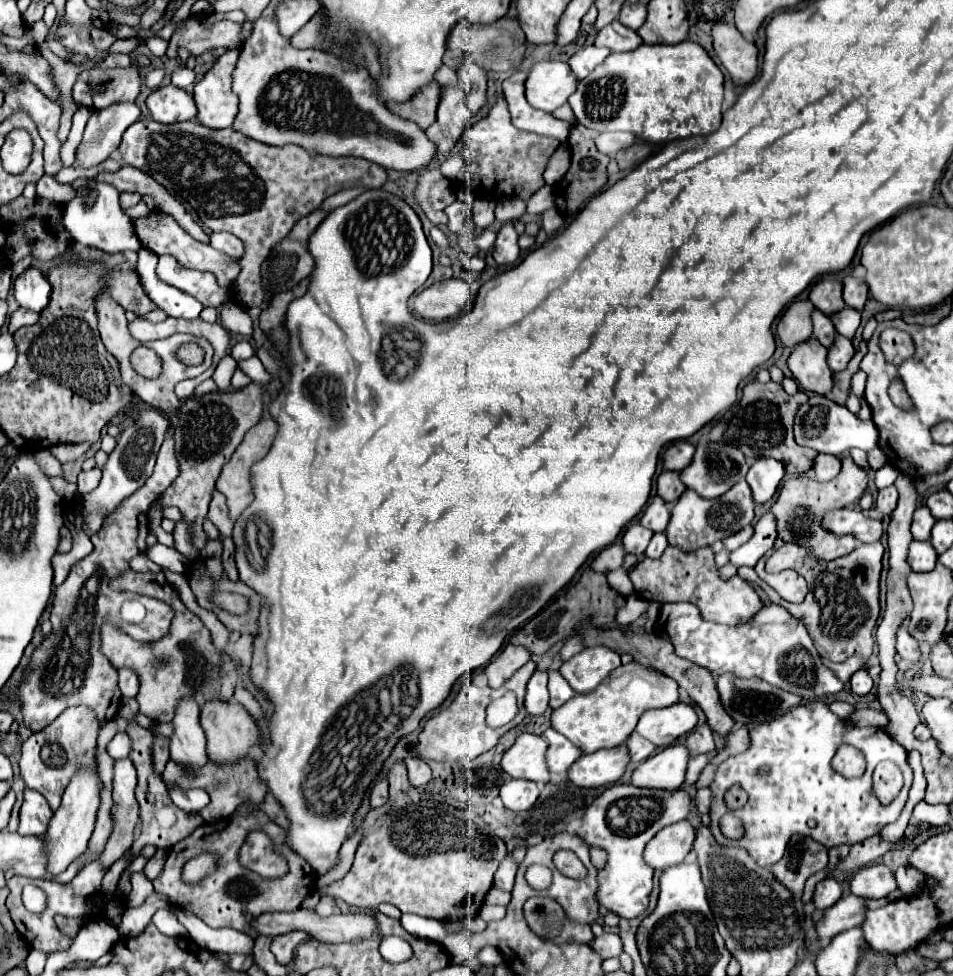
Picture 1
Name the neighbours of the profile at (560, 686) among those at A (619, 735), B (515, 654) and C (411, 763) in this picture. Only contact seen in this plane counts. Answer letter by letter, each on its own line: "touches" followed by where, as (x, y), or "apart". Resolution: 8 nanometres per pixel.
A: touches (565, 702)
B: apart
C: apart

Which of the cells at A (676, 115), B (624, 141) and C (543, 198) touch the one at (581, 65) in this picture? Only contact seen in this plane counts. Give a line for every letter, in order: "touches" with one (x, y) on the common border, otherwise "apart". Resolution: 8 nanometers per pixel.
A: touches (595, 68)
B: apart
C: apart

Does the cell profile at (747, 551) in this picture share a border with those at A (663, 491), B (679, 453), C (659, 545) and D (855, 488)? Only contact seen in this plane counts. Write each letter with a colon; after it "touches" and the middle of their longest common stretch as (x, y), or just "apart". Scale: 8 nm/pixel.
A: apart
B: apart
C: apart
D: touches (776, 527)

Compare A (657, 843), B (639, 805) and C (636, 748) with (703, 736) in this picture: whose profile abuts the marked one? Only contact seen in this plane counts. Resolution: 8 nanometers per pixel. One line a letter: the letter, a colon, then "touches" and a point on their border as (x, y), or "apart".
A: apart
B: apart
C: apart

